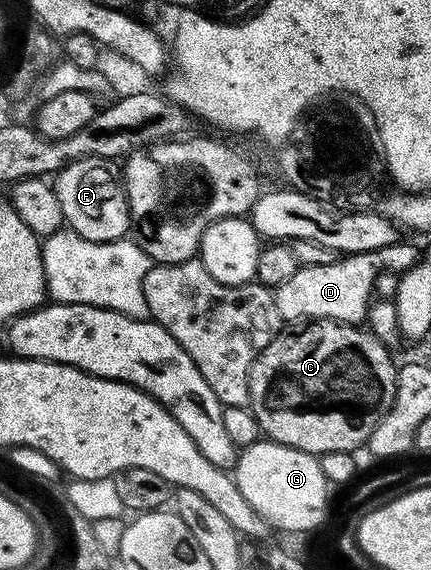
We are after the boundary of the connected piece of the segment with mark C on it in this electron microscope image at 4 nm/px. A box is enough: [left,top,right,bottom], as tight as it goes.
[248,319,398,455]

